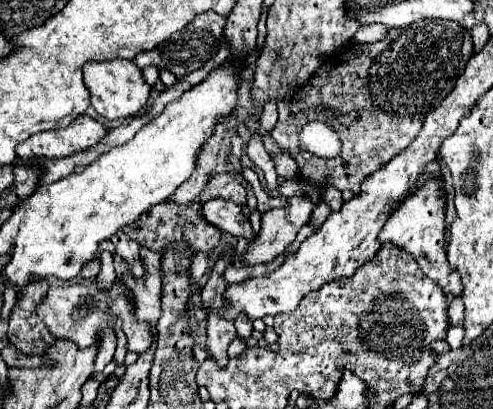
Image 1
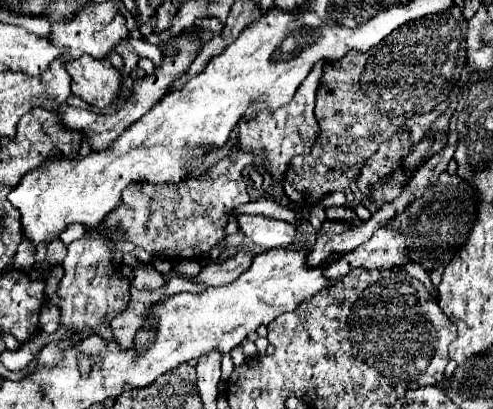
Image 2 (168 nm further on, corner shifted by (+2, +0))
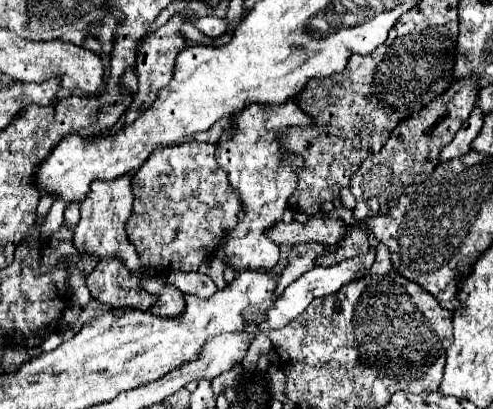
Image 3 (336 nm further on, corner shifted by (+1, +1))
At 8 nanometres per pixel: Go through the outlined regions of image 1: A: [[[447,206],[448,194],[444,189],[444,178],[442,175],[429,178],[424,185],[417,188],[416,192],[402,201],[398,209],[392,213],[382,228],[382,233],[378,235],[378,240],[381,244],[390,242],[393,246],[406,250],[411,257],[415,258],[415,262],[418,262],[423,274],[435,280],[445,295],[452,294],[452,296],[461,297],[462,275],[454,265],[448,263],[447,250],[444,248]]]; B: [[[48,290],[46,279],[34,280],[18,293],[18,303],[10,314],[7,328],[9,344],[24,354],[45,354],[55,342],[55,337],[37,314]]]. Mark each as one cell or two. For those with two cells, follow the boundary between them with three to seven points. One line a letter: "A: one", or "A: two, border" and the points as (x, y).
A: one
B: one

